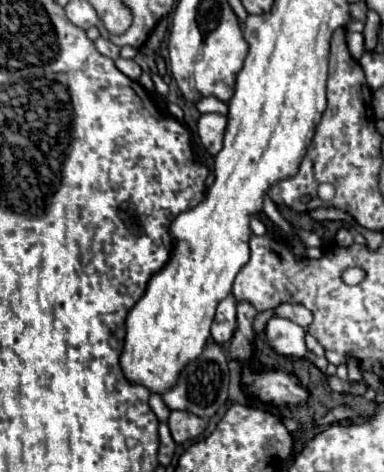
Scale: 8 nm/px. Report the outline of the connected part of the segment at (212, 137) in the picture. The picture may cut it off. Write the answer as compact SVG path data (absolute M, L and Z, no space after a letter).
M217 113L201 115L197 127L199 127L199 139L201 139L201 143L203 143L207 153L217 155L221 151L225 125L227 125L227 117L225 115L217 115Z

